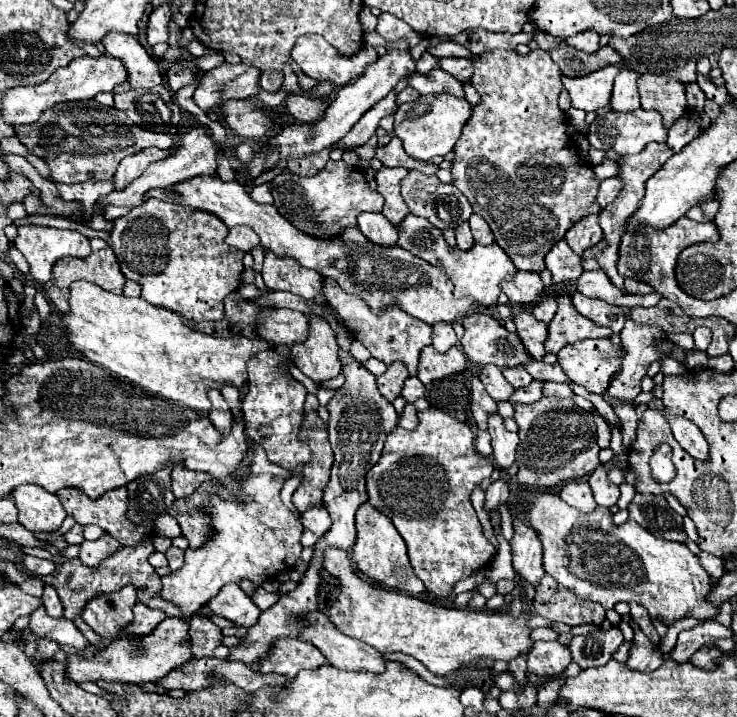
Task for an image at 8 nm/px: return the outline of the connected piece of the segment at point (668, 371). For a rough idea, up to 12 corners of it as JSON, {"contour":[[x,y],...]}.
{"contour":[[662,359],[664,375],[684,375],[686,367],[676,359]]}

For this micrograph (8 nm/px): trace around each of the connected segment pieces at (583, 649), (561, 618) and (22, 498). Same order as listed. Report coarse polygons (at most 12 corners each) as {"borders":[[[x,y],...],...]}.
{"borders":[[[618,627],[574,637],[580,669],[606,665],[622,643]],[[546,575],[534,611],[570,627],[600,625],[602,605],[578,599]],[[38,485],[12,497],[18,523],[54,533],[66,519],[58,497]]]}

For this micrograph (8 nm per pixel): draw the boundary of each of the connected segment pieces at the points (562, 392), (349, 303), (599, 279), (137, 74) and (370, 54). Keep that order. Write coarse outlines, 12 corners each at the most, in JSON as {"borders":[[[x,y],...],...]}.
{"borders":[[[546,381],[544,397],[572,397],[568,383]],[[326,279],[322,293],[372,357],[416,375],[432,327],[398,307],[374,315]],[[604,271],[582,273],[576,283],[586,297],[616,307],[653,307],[656,292],[628,295]],[[136,35],[104,39],[128,71],[132,89],[162,83],[162,71]],[[302,35],[292,59],[338,87],[358,79],[378,53],[342,57],[320,35]]]}

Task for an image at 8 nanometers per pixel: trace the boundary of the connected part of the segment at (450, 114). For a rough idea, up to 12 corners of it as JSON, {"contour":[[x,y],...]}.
{"contour":[[448,93],[398,105],[394,135],[414,159],[452,151],[472,107]]}

